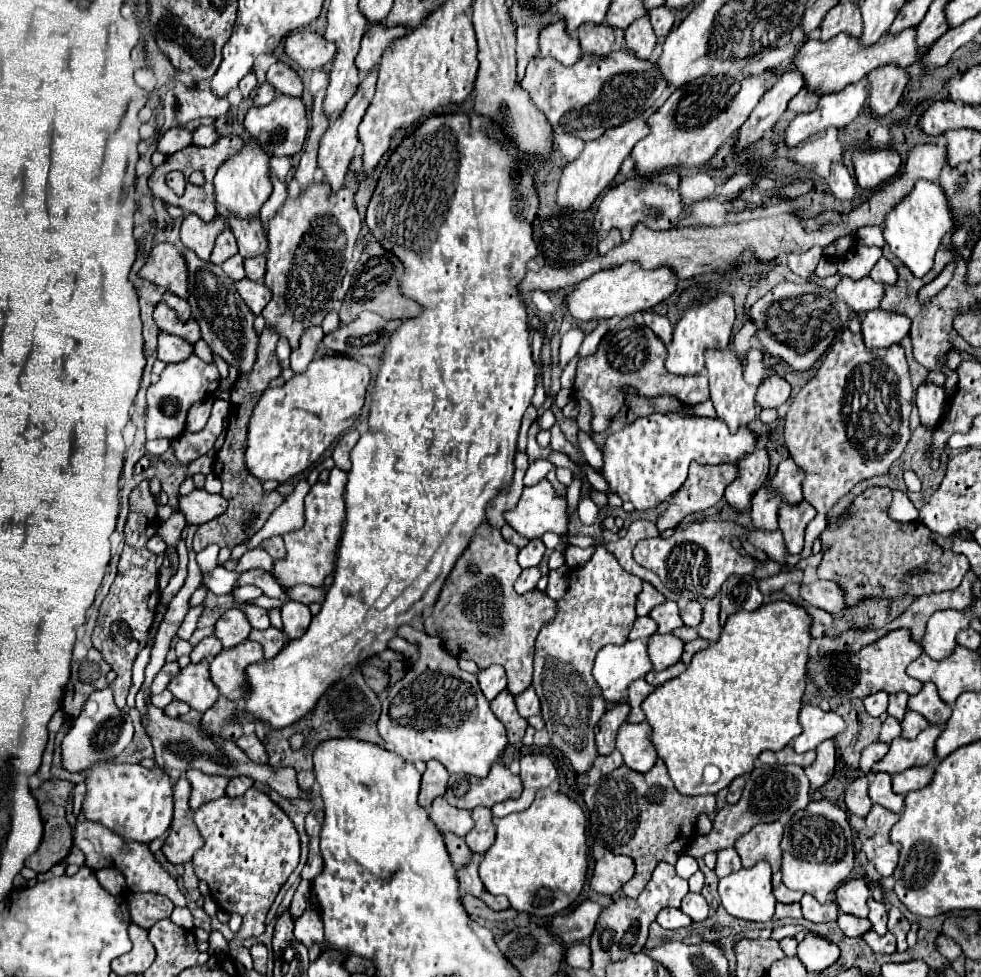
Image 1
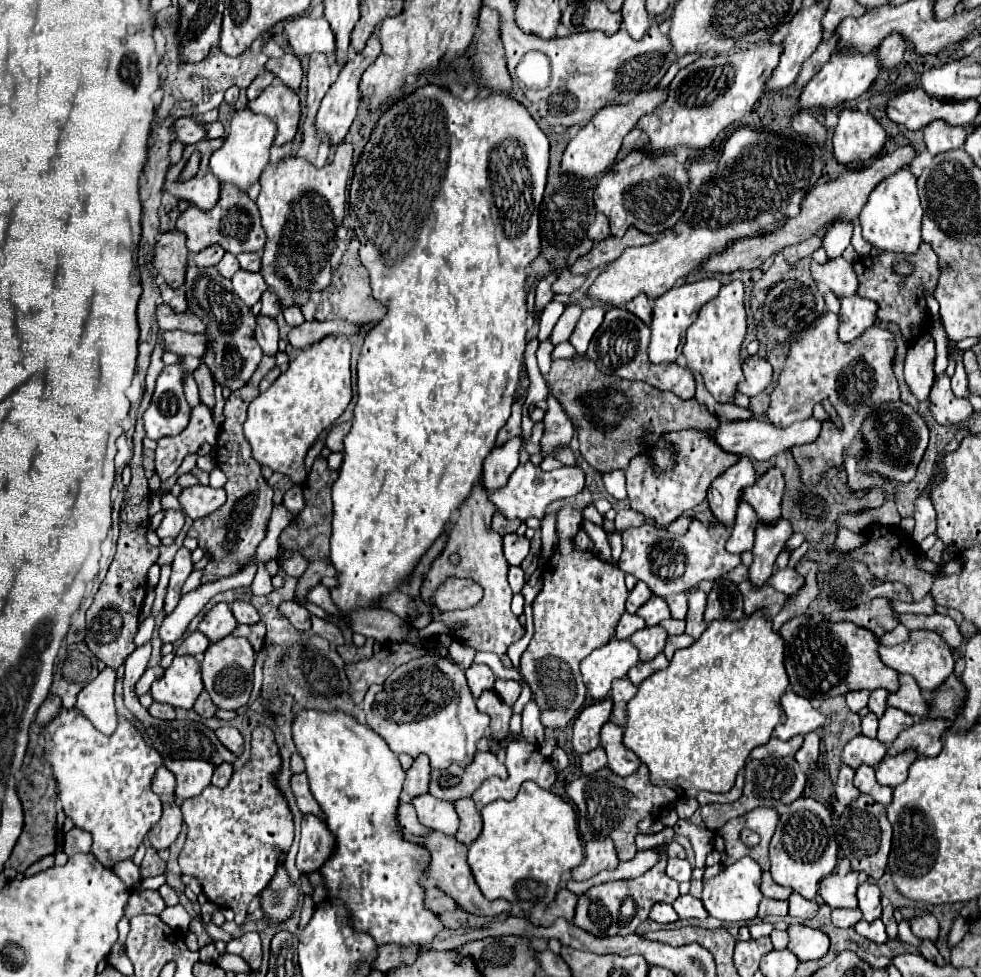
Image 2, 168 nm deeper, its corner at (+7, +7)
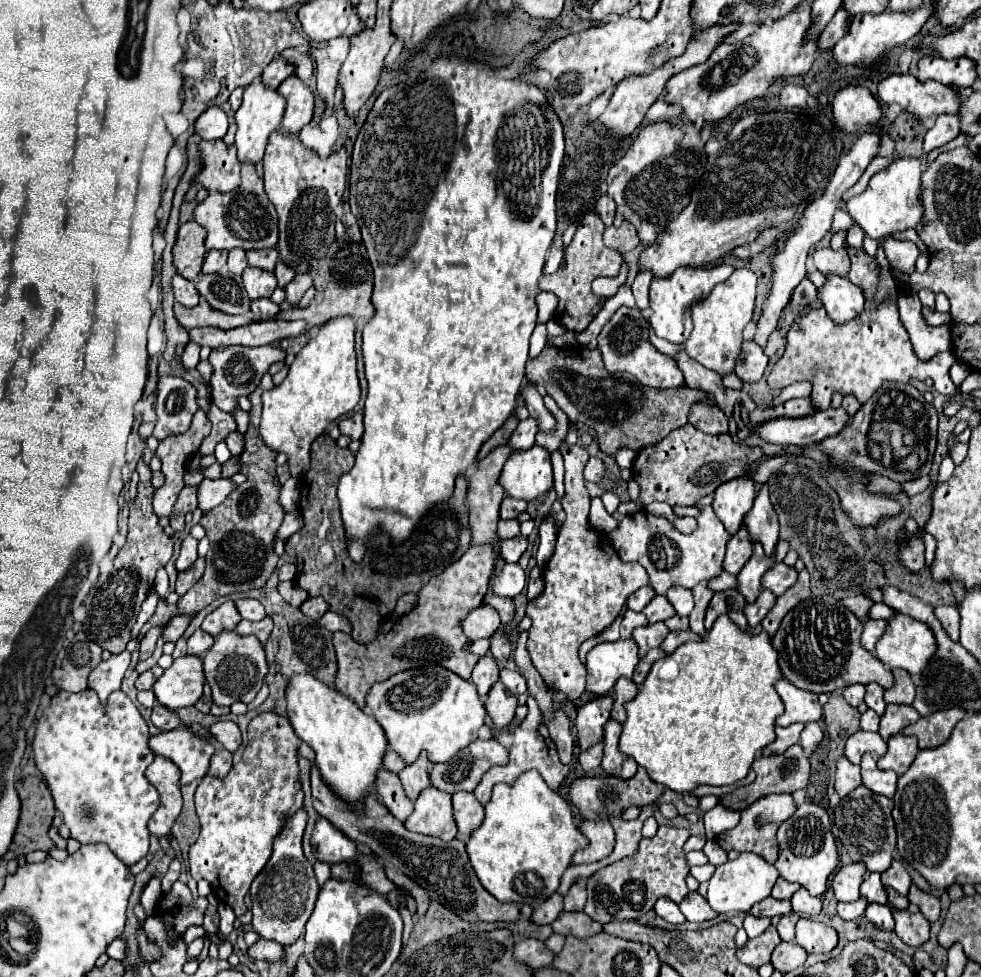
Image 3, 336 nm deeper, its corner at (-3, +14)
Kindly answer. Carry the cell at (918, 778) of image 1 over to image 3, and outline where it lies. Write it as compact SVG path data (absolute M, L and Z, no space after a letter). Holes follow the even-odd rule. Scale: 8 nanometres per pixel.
M904 734L892 736L888 740L886 756L882 756L878 760L878 768L894 770L898 776L902 776L910 768L910 764L914 762L916 754L918 754L918 740L916 740L916 736L904 736Z

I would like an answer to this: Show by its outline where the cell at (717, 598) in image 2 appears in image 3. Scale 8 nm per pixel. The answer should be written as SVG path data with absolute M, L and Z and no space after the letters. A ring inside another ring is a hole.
M722 590L722 592L714 592L714 598L708 606L708 612L706 612L706 628L710 630L714 620L722 614L730 616L730 620L734 624L738 624L742 630L748 628L746 624L746 616L744 616L744 606L746 606L746 600L744 596L740 596L738 590Z

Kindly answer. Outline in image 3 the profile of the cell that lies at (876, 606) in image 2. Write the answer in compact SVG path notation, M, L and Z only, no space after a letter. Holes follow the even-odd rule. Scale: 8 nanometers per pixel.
M864 594L844 600L844 606L846 606L850 612L854 612L856 618L860 618L860 620L868 620L868 608L872 608L872 604L874 604L874 600L868 598L868 596L864 596Z

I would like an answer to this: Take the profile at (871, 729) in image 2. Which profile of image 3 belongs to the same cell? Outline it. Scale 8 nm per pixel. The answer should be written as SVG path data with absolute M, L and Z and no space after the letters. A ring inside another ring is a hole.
M866 710L860 718L860 728L862 730L870 730L870 732L878 732L880 728L880 716L876 716L876 712Z

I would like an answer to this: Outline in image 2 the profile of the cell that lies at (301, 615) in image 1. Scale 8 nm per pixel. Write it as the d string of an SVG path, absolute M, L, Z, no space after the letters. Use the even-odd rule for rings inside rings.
M286 601L278 607L282 611L282 615L286 615L286 619L298 629L298 631L308 631L310 629L310 613L304 605L296 603L296 601Z

